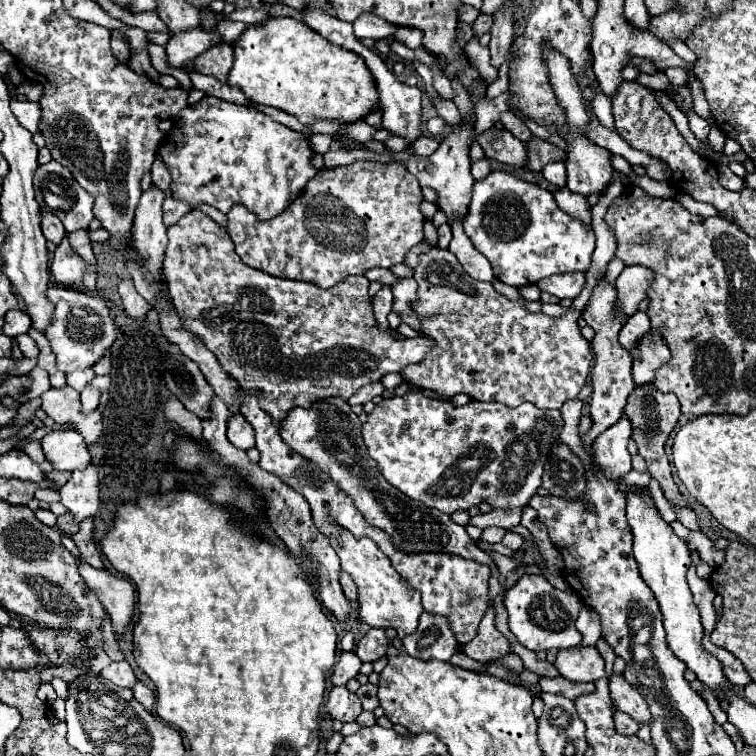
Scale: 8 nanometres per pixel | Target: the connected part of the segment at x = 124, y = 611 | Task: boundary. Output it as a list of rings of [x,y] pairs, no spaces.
[[[77,560],[77,566],[85,584],[97,594],[99,602],[109,612],[113,630],[119,634],[125,632],[135,610],[135,592],[131,582],[125,576],[117,576],[105,568],[89,568],[85,560]]]

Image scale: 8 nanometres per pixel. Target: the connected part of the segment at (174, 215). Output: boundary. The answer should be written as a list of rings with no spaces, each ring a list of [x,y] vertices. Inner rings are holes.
[[[167,198],[165,204],[163,204],[163,222],[165,226],[171,226],[175,224],[179,218],[183,218],[187,212],[191,212],[191,206],[181,202],[181,200],[175,200],[175,198]]]

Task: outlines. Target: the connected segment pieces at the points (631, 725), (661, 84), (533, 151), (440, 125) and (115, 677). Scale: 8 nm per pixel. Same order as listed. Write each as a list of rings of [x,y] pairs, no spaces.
[[[615,710],[615,728],[621,730],[621,734],[635,734],[639,730],[639,724],[629,718],[629,714],[623,714],[621,710]]]
[[[662,71],[653,75],[641,72],[636,81],[644,87],[658,91],[665,91],[670,85],[667,76]]]
[[[533,136],[531,140],[523,142],[525,148],[527,148],[527,162],[525,162],[525,168],[529,172],[541,172],[545,164],[551,164],[551,162],[563,162],[565,160],[565,150],[559,148],[559,146],[553,146],[551,142],[539,138],[539,136]]]
[[[435,116],[435,118],[431,118],[431,120],[425,122],[425,130],[431,136],[441,136],[445,132],[445,120],[441,116]]]
[[[121,660],[121,662],[111,662],[109,666],[105,666],[101,670],[101,676],[111,680],[115,686],[123,686],[123,688],[133,688],[133,684],[137,682],[135,674],[133,674],[133,668],[129,666],[127,660]]]

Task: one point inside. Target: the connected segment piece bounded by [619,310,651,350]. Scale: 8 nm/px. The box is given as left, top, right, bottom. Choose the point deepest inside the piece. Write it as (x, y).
(638, 324)

